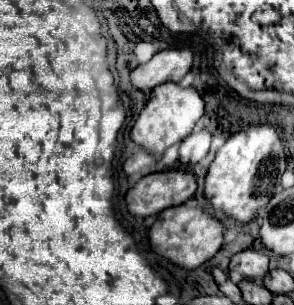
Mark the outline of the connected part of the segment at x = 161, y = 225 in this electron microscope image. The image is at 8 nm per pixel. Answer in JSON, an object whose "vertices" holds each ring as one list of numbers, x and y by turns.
{"vertices":[[180,204,164,210,158,216,154,226,150,228,150,244,154,252,158,252,160,256,168,258,170,262,182,268,198,268,222,248,224,232,226,232,226,226,214,214,198,206]]}

